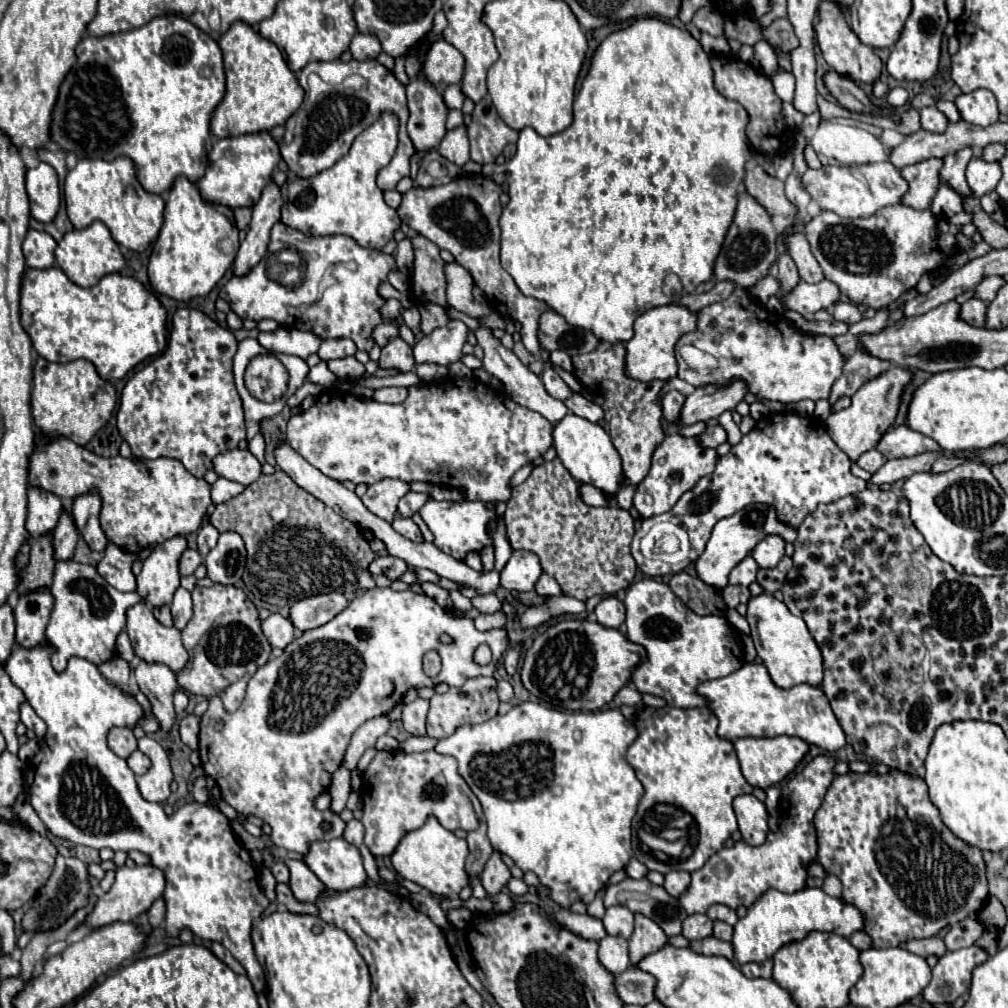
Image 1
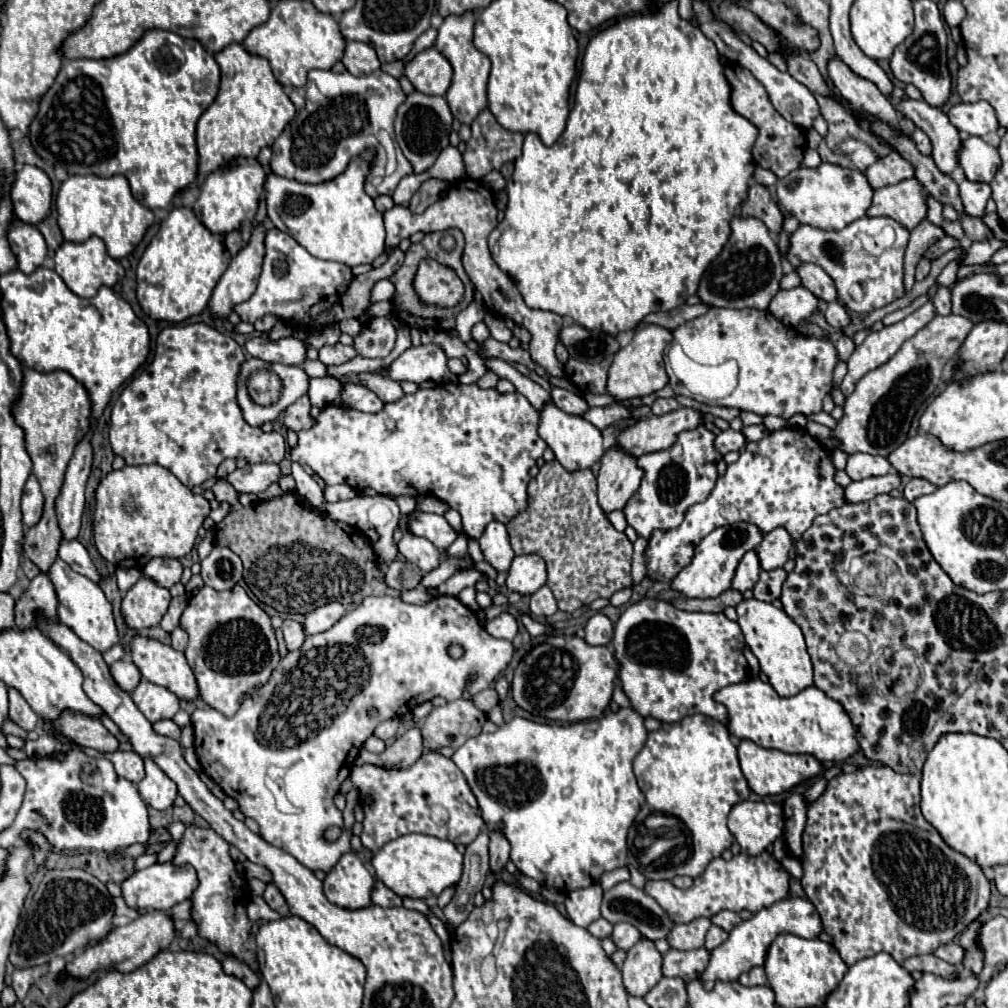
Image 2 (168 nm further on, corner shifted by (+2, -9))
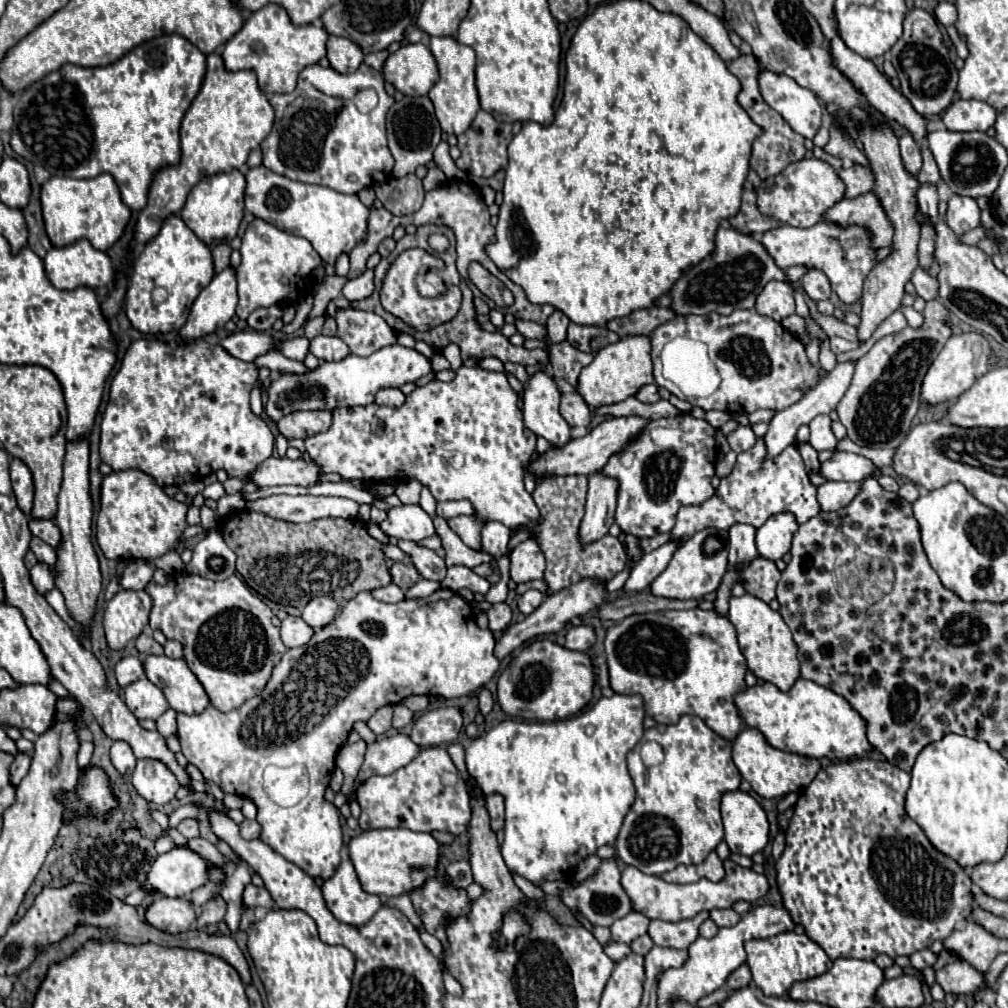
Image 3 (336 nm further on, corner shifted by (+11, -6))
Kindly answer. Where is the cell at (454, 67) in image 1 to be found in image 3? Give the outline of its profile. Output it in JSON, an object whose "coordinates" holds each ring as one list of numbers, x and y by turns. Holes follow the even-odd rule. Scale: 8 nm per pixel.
{"coordinates":[[408,43,386,59,384,79,404,95,426,95,438,81,436,59,426,45]]}

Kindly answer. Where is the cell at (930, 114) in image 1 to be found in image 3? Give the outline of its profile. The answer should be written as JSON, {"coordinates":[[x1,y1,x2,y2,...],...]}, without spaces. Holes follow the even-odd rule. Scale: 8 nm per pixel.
{"coordinates":[[904,135,900,139,900,153,902,153,902,161,906,163,906,169,916,175,918,169,922,167,922,155,920,155,920,147,912,139,912,135]]}

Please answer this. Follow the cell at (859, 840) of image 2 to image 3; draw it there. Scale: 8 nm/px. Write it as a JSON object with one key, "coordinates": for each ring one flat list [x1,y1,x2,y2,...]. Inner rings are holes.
{"coordinates":[[850,759,840,763,830,763,826,769,820,769,820,773,814,777,814,781,800,793,794,815,790,819,790,825,786,829,786,849,782,857,776,863,778,869,778,889,782,893,784,907,790,911,794,923,804,925,806,935,814,939,826,955,834,961,838,957,856,957,856,959,874,959,880,953,886,953,888,957,896,959,900,955,912,955,914,951,930,947,934,941,944,941,956,927,956,923,964,921,974,907,974,895,972,895,972,879,964,873,964,869,950,859,948,855,940,853,924,835,924,831,906,815,904,799,910,785,910,773,898,769,896,765,890,765,888,761,872,761,872,759]]}

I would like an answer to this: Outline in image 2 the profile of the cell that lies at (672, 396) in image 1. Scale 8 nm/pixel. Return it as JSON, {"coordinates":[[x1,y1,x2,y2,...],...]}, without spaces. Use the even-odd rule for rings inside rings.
{"coordinates":[[657,398,653,404,651,404,651,410,655,416,661,416,661,414,667,414,667,412,673,412,677,410,679,404,675,398]]}

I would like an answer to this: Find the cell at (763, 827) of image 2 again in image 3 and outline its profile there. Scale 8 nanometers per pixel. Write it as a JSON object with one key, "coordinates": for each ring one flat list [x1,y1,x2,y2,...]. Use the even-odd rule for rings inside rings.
{"coordinates":[[730,791,722,797,724,841,730,851,752,857,770,839,770,825,762,805,748,793]]}

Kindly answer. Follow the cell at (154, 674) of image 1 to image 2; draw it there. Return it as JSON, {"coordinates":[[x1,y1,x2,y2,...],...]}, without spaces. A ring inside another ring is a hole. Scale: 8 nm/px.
{"coordinates":[[141,680,133,690,133,702,145,714,149,722,157,722,163,718,173,718,179,710,179,698,163,686,151,684,149,680]]}

